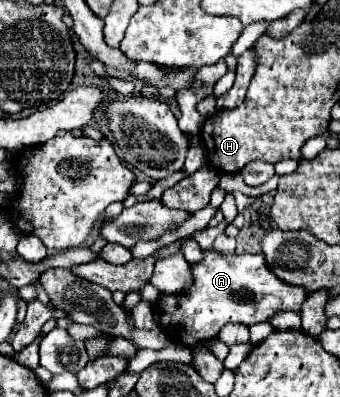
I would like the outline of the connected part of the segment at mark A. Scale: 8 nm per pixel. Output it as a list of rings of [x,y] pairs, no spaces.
[[[212,250],[204,252],[204,260],[200,264],[192,264],[192,272],[194,272],[194,286],[184,292],[182,296],[162,296],[162,300],[158,302],[160,308],[160,326],[166,328],[166,332],[170,332],[170,336],[174,336],[176,342],[182,342],[186,346],[200,342],[200,340],[208,340],[214,338],[220,328],[228,322],[238,322],[238,324],[258,324],[258,322],[270,322],[272,316],[276,316],[278,312],[302,312],[302,304],[306,300],[306,288],[302,286],[292,286],[282,282],[278,276],[274,276],[274,272],[270,272],[270,266],[266,264],[262,254],[230,254],[230,256],[218,256]]]

